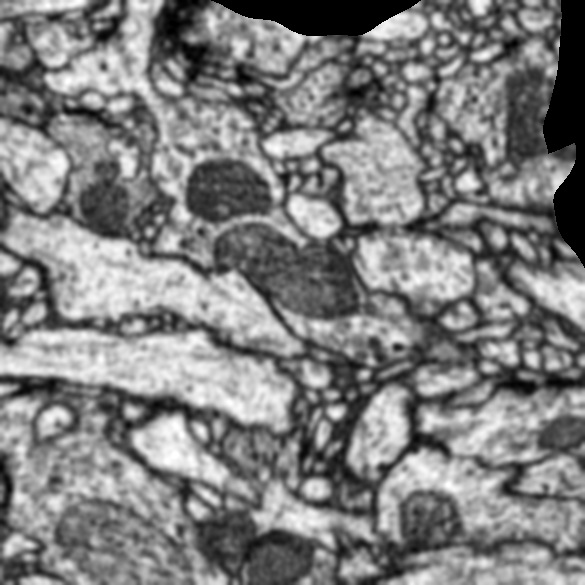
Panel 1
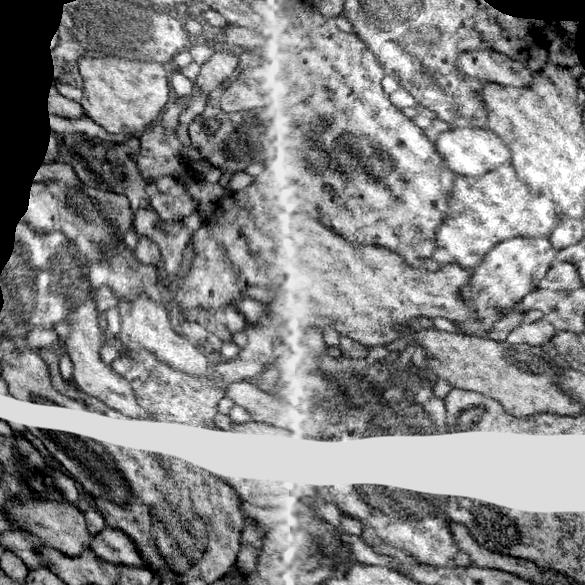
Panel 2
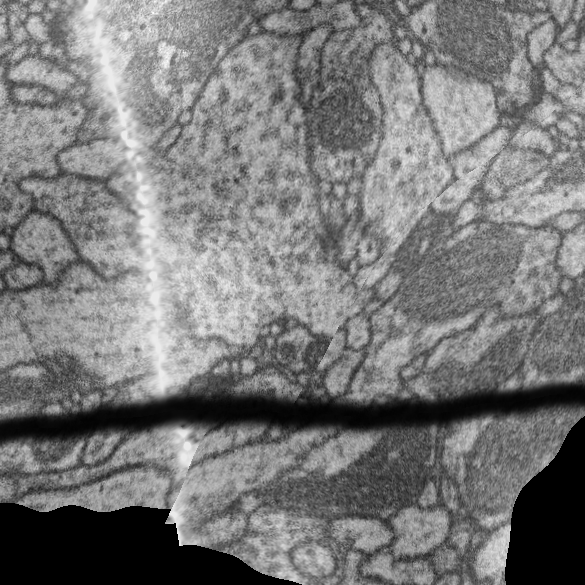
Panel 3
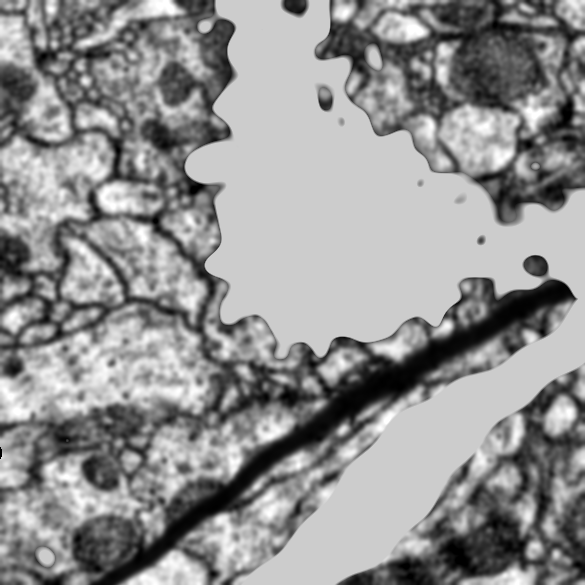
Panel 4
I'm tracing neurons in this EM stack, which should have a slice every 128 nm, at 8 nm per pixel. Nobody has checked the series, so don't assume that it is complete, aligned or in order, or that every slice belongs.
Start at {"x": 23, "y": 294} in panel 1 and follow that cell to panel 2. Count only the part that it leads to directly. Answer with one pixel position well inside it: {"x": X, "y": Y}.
{"x": 170, "y": 197}

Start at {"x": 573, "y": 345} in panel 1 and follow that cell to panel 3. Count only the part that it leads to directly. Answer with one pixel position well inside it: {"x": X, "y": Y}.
{"x": 19, "y": 278}

